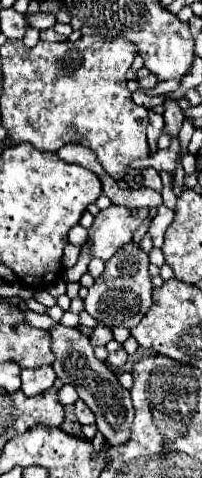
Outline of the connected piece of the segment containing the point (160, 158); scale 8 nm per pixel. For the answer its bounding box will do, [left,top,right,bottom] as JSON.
[144,139,180,181]

